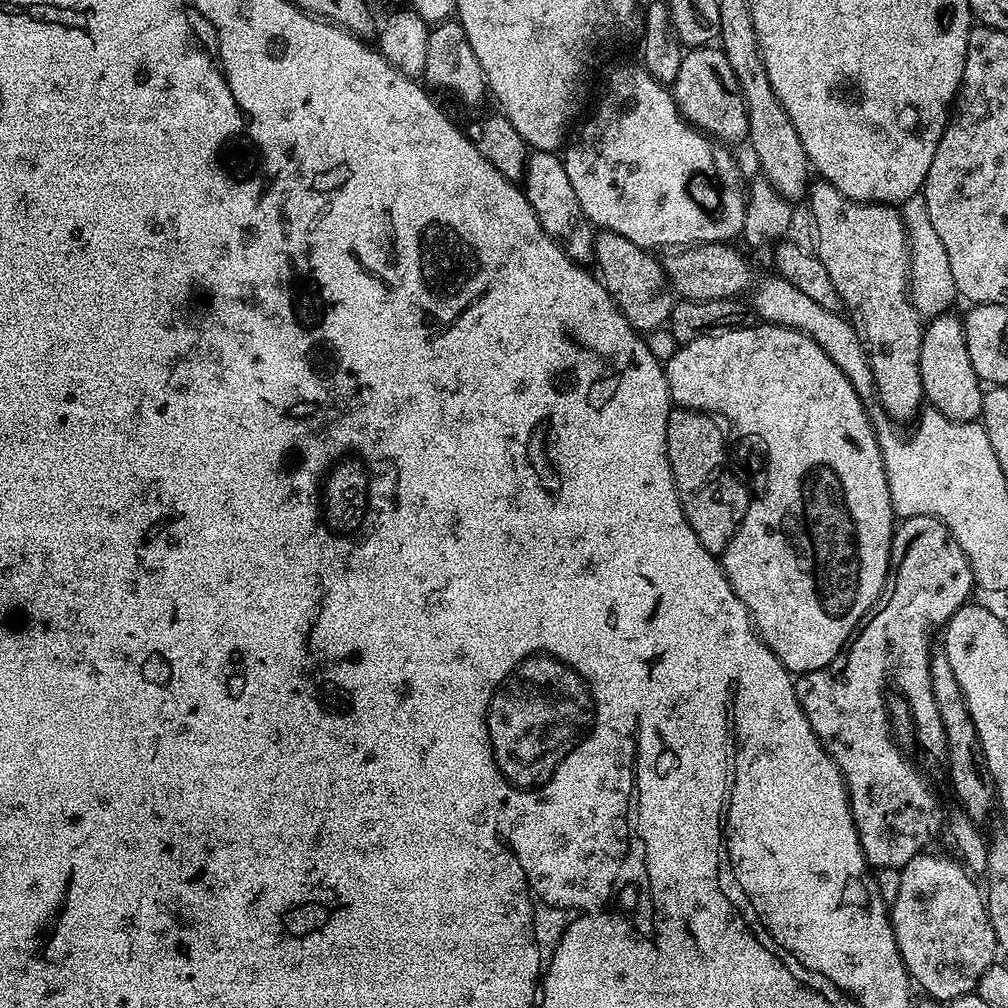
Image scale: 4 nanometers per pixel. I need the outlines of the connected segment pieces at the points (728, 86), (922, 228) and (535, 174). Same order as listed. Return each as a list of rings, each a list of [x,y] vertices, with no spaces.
[[[689,47],[682,58],[682,66],[678,66],[678,78],[670,86],[670,91],[676,97],[681,113],[709,137],[725,140],[728,144],[747,141],[748,114],[744,110],[744,98],[736,77],[732,75],[730,58],[726,58],[723,48]]]
[[[917,194],[904,201],[902,205],[904,229],[908,231],[908,251],[910,253],[910,267],[908,279],[910,281],[910,295],[912,305],[921,317],[931,318],[949,311],[952,299],[957,299],[958,293],[954,274],[950,274],[950,258],[946,258],[946,246],[942,246],[942,238],[930,226],[930,210],[926,210],[923,195]]]
[[[533,151],[528,157],[522,187],[525,198],[531,202],[534,214],[542,230],[546,230],[548,237],[572,260],[591,261],[594,226],[586,218],[582,206],[578,206],[578,198],[574,195],[574,185],[566,174],[563,159],[556,152]]]

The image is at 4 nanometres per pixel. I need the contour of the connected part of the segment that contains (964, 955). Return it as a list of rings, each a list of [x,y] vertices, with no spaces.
[[[932,850],[919,852],[900,869],[898,898],[890,906],[892,929],[900,957],[908,967],[909,977],[915,987],[924,991],[925,997],[937,1002],[951,1002],[960,996],[975,993],[982,974],[998,956],[994,926],[990,926],[985,893],[974,877],[967,873],[959,859],[935,856]]]

